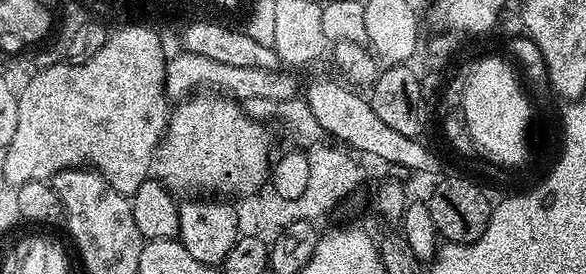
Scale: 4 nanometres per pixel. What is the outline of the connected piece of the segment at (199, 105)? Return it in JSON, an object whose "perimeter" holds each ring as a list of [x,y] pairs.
{"perimeter":[[[198,96],[175,106],[156,155],[156,174],[167,190],[178,196],[243,196],[267,181],[272,157],[266,126],[251,118],[235,99]]]}

